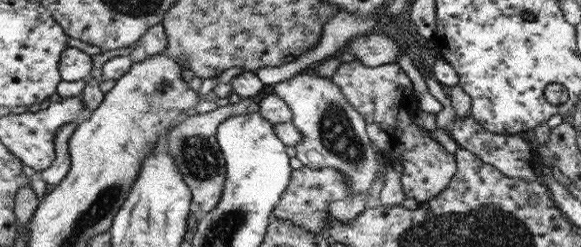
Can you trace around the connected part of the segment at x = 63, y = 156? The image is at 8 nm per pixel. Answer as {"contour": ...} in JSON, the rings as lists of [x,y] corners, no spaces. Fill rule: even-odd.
{"contour":[[[77,121],[69,122],[60,128],[56,136],[56,159],[52,166],[46,171],[42,171],[40,176],[48,184],[58,184],[68,174],[71,167],[71,156],[69,155],[69,138],[77,129]]]}

